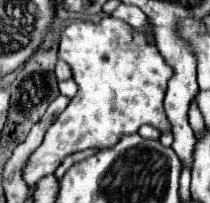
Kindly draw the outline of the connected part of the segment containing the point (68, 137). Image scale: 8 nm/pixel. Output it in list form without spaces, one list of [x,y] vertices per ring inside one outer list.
[[[102,17],[100,23],[72,23],[64,29],[58,59],[64,59],[74,73],[78,93],[62,115],[50,125],[44,143],[30,155],[22,169],[26,185],[34,185],[40,177],[54,173],[60,161],[82,149],[112,147],[120,135],[136,133],[142,125],[170,129],[170,121],[162,109],[166,83],[172,77],[170,67],[160,57],[156,45],[148,45],[146,37],[128,23]]]

